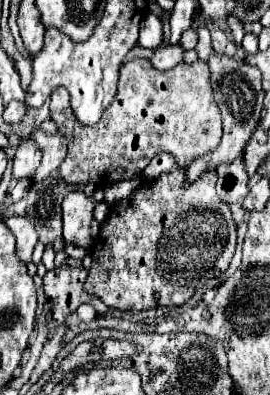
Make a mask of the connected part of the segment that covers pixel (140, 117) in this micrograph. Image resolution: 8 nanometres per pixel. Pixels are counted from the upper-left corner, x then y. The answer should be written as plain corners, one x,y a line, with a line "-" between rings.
139,58
125,62
121,66
121,78
119,78
119,90
109,108
103,112
101,120
95,126
81,126
69,106
69,94
63,88
55,88
51,94
51,118
57,124
59,132
65,134
67,140
67,158
63,160
59,168
59,176
69,186
87,186
93,184
95,188
101,188
101,184
109,182
121,182
131,180
139,176
145,166
151,162
155,154
171,152
177,160
177,166
181,170
187,170
189,164
207,154
213,152
221,142
221,112
213,98
213,86
211,86
211,74
209,66
199,60
195,64
179,64
171,70
157,70
151,66
149,60

